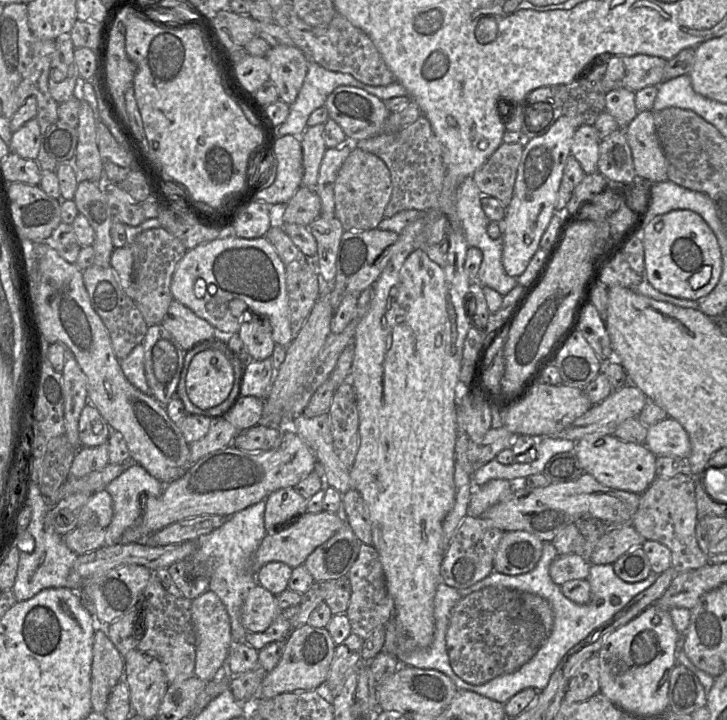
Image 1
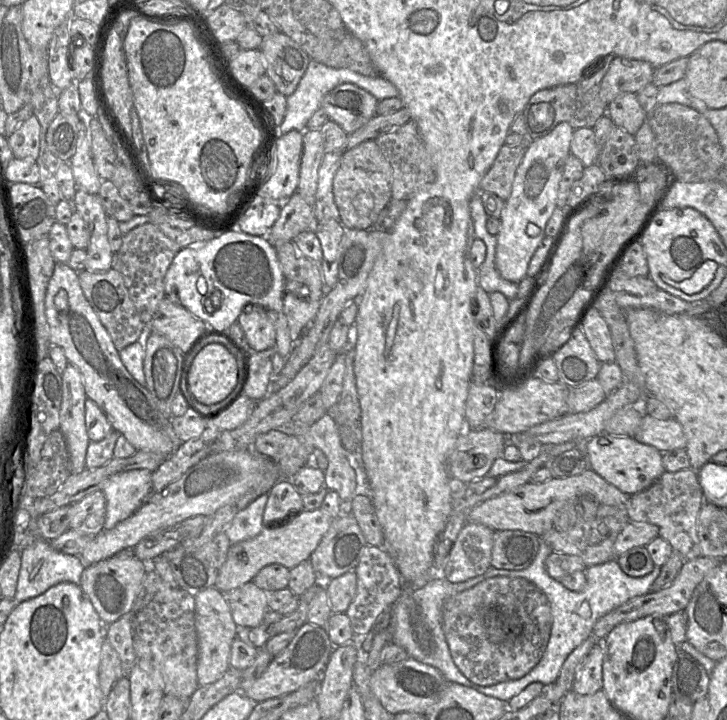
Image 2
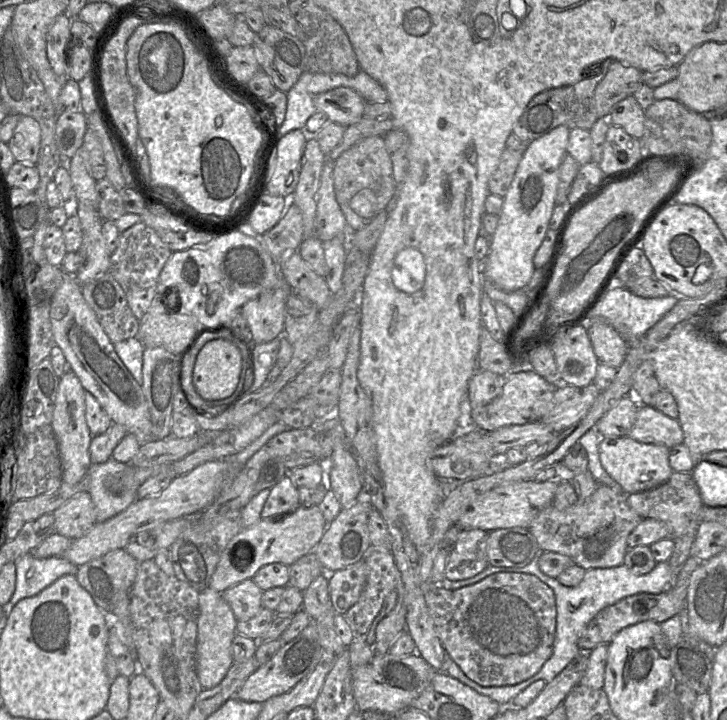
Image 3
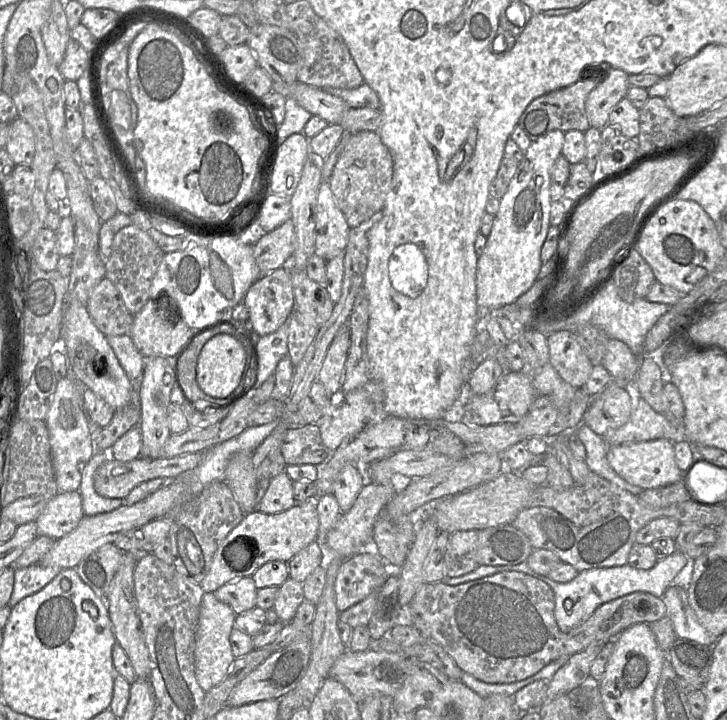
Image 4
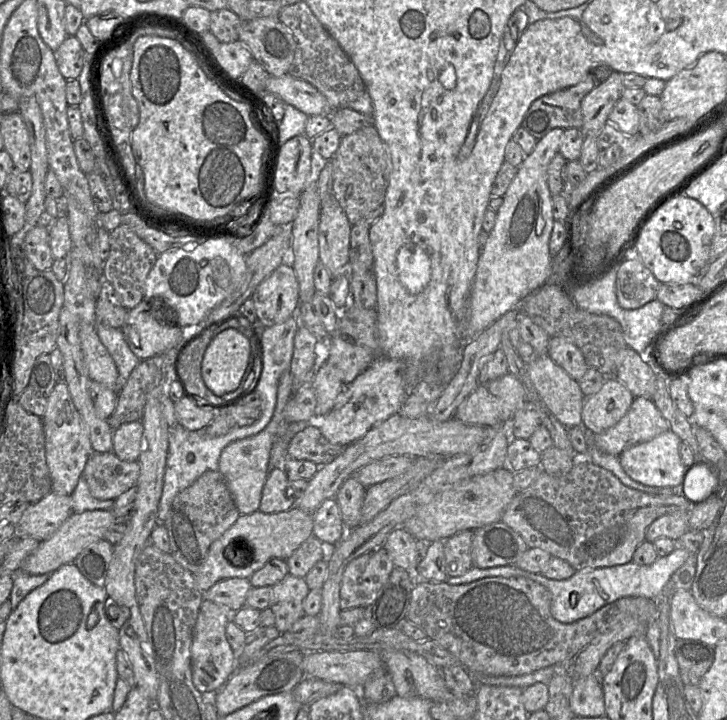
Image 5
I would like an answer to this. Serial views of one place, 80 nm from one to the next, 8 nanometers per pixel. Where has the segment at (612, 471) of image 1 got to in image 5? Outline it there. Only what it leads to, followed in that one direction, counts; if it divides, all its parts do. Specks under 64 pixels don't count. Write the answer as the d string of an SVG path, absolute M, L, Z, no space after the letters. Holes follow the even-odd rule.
M670 429L648 442L634 445L619 455L625 473L634 481L659 488L680 488L686 468L680 457L681 439Z

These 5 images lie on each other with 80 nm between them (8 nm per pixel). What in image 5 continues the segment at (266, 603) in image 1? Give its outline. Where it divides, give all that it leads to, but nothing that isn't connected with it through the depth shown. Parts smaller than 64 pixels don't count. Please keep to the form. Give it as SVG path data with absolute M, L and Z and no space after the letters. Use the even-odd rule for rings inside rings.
M247 578L224 579L203 592L202 598L223 605L234 613L245 606L246 596L251 588Z

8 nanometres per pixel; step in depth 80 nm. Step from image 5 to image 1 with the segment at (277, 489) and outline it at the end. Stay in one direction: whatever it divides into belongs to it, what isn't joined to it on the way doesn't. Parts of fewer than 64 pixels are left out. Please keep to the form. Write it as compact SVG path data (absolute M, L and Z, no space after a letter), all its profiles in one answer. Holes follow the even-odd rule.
M293 487L276 490L266 498L264 511L264 527L267 534L284 531L291 526L286 525L276 529L276 524L287 521L295 514L304 514L307 500L299 495Z

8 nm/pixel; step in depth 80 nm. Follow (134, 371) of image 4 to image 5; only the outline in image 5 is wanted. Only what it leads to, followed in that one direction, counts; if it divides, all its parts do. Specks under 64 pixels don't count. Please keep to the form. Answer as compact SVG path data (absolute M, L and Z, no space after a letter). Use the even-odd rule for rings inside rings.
M96 322L96 332L113 358L120 380L126 381L141 360L131 351L121 329L114 329Z

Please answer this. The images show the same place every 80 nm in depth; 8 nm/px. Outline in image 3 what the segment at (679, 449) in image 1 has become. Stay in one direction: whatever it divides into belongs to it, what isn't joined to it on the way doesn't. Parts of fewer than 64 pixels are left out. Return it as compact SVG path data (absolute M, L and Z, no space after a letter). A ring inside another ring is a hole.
M649 405L639 408L628 437L641 443L664 445L667 448L682 444L684 441L678 419L670 418Z

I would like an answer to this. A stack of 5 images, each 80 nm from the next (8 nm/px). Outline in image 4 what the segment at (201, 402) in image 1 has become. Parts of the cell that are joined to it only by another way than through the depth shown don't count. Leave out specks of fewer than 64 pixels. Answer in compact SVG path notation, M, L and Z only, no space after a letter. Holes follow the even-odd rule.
M221 333L208 340L197 362L196 378L201 390L208 396L221 399L236 394L245 374L249 354L249 345L231 334Z

